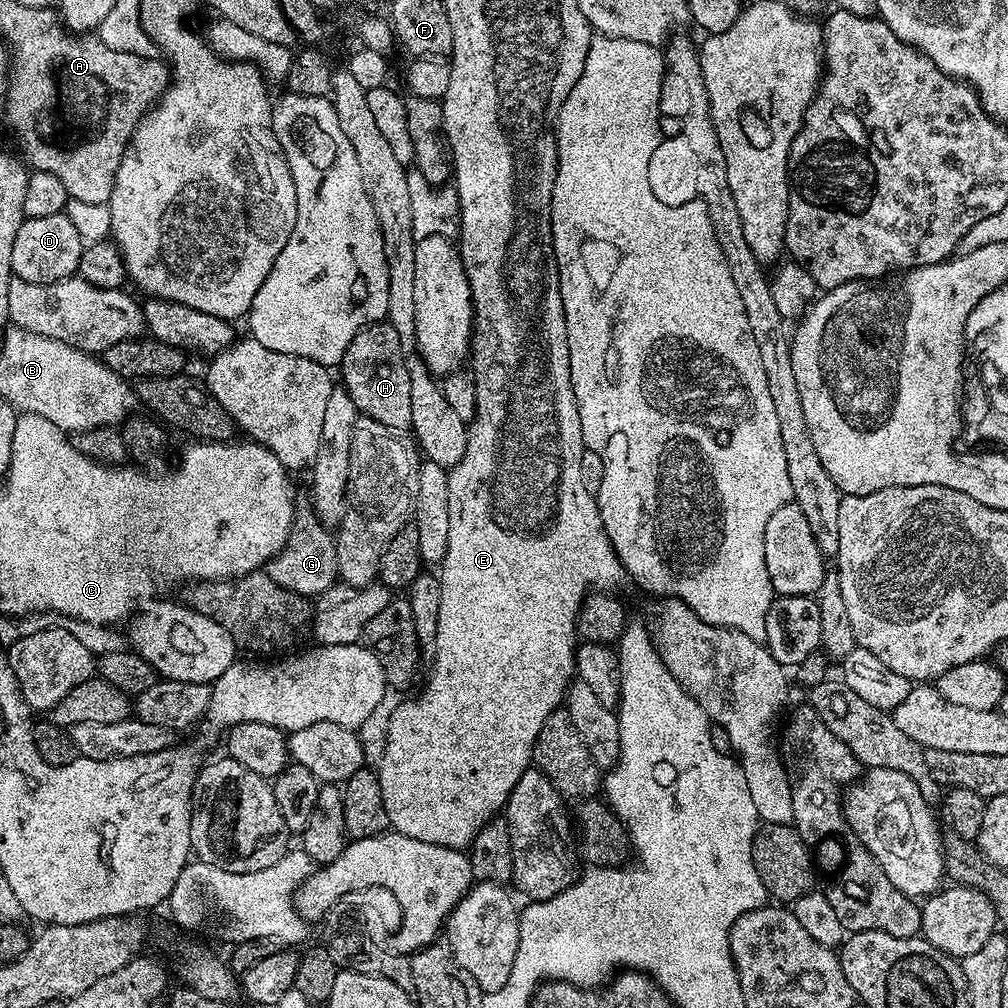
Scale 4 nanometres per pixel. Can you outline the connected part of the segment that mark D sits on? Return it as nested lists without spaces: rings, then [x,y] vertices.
[[[64,212],[50,214],[50,218],[26,218],[22,226],[18,226],[18,234],[14,237],[14,250],[10,253],[12,275],[15,279],[31,284],[67,280],[79,273],[85,247],[82,238],[78,238],[78,230],[74,230],[74,222],[70,222]]]

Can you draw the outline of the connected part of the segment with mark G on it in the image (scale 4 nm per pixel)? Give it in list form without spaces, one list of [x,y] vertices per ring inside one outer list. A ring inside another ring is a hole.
[[[315,515],[303,516],[293,523],[288,545],[267,565],[266,571],[270,579],[283,588],[297,592],[300,596],[318,598],[327,588],[337,583],[340,574],[336,537]]]

